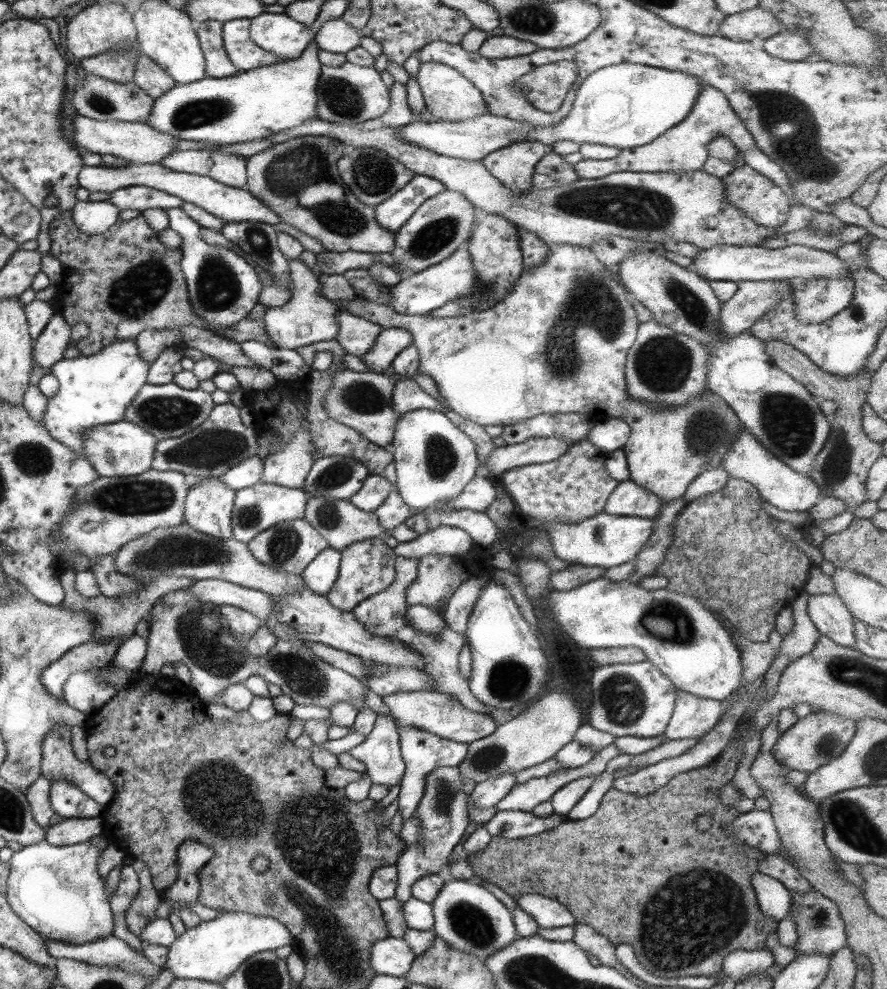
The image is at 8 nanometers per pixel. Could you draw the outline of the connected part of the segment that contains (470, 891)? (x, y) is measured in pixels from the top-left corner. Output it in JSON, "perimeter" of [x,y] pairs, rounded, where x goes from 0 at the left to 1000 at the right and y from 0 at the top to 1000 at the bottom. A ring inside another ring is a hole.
{"perimeter":[[[511,889],[496,896],[495,903],[486,912],[489,934],[487,942],[507,959],[545,973],[558,962],[573,957],[586,947],[581,943],[576,921],[557,908],[541,891]]]}

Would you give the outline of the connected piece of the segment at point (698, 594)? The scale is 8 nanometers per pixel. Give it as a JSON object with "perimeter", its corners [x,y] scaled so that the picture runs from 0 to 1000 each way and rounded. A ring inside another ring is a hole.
{"perimeter":[[[821,482],[817,491],[813,494],[804,498],[797,498],[794,502],[773,509],[768,520],[766,520],[764,524],[759,528],[756,548],[752,550],[752,556],[747,558],[747,566],[743,568],[743,572],[738,572],[738,581],[747,581],[747,583],[750,583],[750,596],[784,604],[786,608],[795,612],[803,620],[808,620],[820,625],[831,638],[834,639],[835,643],[847,649],[862,649],[865,647],[868,639],[874,636],[875,621],[882,615],[890,614],[894,607],[896,607],[896,604],[902,599],[905,599],[905,590],[908,586],[911,585],[910,580],[912,574],[917,572],[912,568],[910,561],[908,561],[892,545],[887,545],[887,543],[879,542],[875,539],[873,534],[870,534],[870,530],[868,530],[870,528],[868,522],[858,515],[858,507],[858,501],[856,501],[856,496],[853,496],[849,490],[835,484]]]}

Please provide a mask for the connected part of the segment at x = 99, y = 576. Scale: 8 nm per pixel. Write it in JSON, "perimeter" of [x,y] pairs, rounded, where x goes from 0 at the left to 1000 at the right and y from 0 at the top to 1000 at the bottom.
{"perimeter":[[[114,561],[109,568],[112,569],[107,569],[101,577],[109,594],[112,594],[112,601],[118,604],[134,604],[145,598],[161,596],[161,590],[156,586],[143,583],[130,575],[125,561]]]}

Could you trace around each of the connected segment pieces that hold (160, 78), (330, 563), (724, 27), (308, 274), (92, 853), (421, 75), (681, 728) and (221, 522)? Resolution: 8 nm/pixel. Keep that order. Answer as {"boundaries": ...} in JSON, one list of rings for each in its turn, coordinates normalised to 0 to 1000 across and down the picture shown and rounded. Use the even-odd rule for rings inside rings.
{"boundaries":[[[[156,51],[156,61],[150,71],[150,84],[166,94],[171,100],[176,100],[195,89],[198,83],[175,63]]],[[[366,553],[338,580],[344,595],[366,603],[381,583],[382,569],[383,556]]],[[[851,7],[815,18],[807,34],[826,41],[844,43],[851,38],[868,38],[879,30],[878,21],[865,9]]],[[[336,261],[324,262],[326,279],[330,292],[326,304],[315,310],[300,310],[297,315],[297,333],[303,341],[303,350],[310,352],[336,353],[354,346],[372,345],[380,340],[380,311],[360,297],[360,284],[344,266]]],[[[51,847],[14,861],[5,908],[11,920],[48,950],[96,956],[126,945],[129,932],[117,892],[109,883],[114,860],[99,850],[57,855]]],[[[486,62],[474,64],[469,82],[472,86],[478,106],[481,112],[490,118],[490,121],[522,122],[526,119],[536,118],[536,116],[545,116],[545,114],[550,113],[540,91],[504,66]]],[[[761,697],[761,713],[746,740],[751,747],[791,746],[811,729],[815,711]]],[[[242,482],[227,484],[209,502],[207,530],[224,540],[256,546],[262,543],[259,518],[264,499]]]]}

